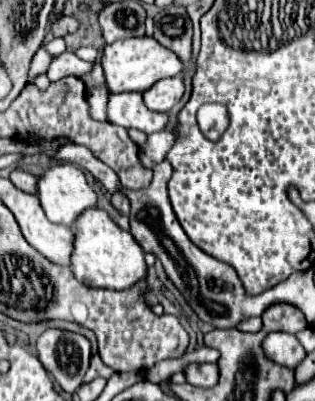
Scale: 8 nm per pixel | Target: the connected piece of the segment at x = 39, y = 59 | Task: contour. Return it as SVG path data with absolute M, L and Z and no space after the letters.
M40 49L40 51L34 55L34 59L32 59L32 65L30 65L30 75L28 75L28 83L34 83L36 75L44 75L44 73L48 71L50 61L52 61L52 57L50 57L44 49Z

